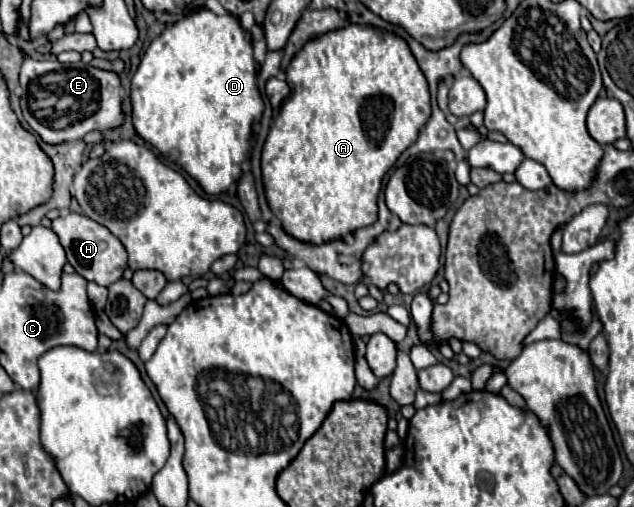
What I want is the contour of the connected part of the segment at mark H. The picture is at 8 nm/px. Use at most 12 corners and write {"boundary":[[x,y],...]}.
{"boundary":[[83,213],[53,219],[67,261],[109,287],[127,269],[125,247]]}

